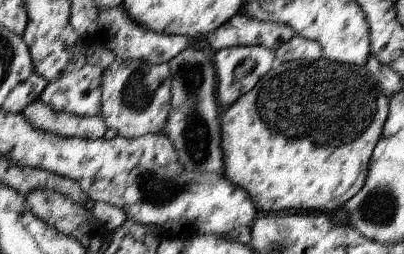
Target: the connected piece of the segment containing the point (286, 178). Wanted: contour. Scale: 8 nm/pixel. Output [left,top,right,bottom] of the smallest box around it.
[221,56,388,214]

